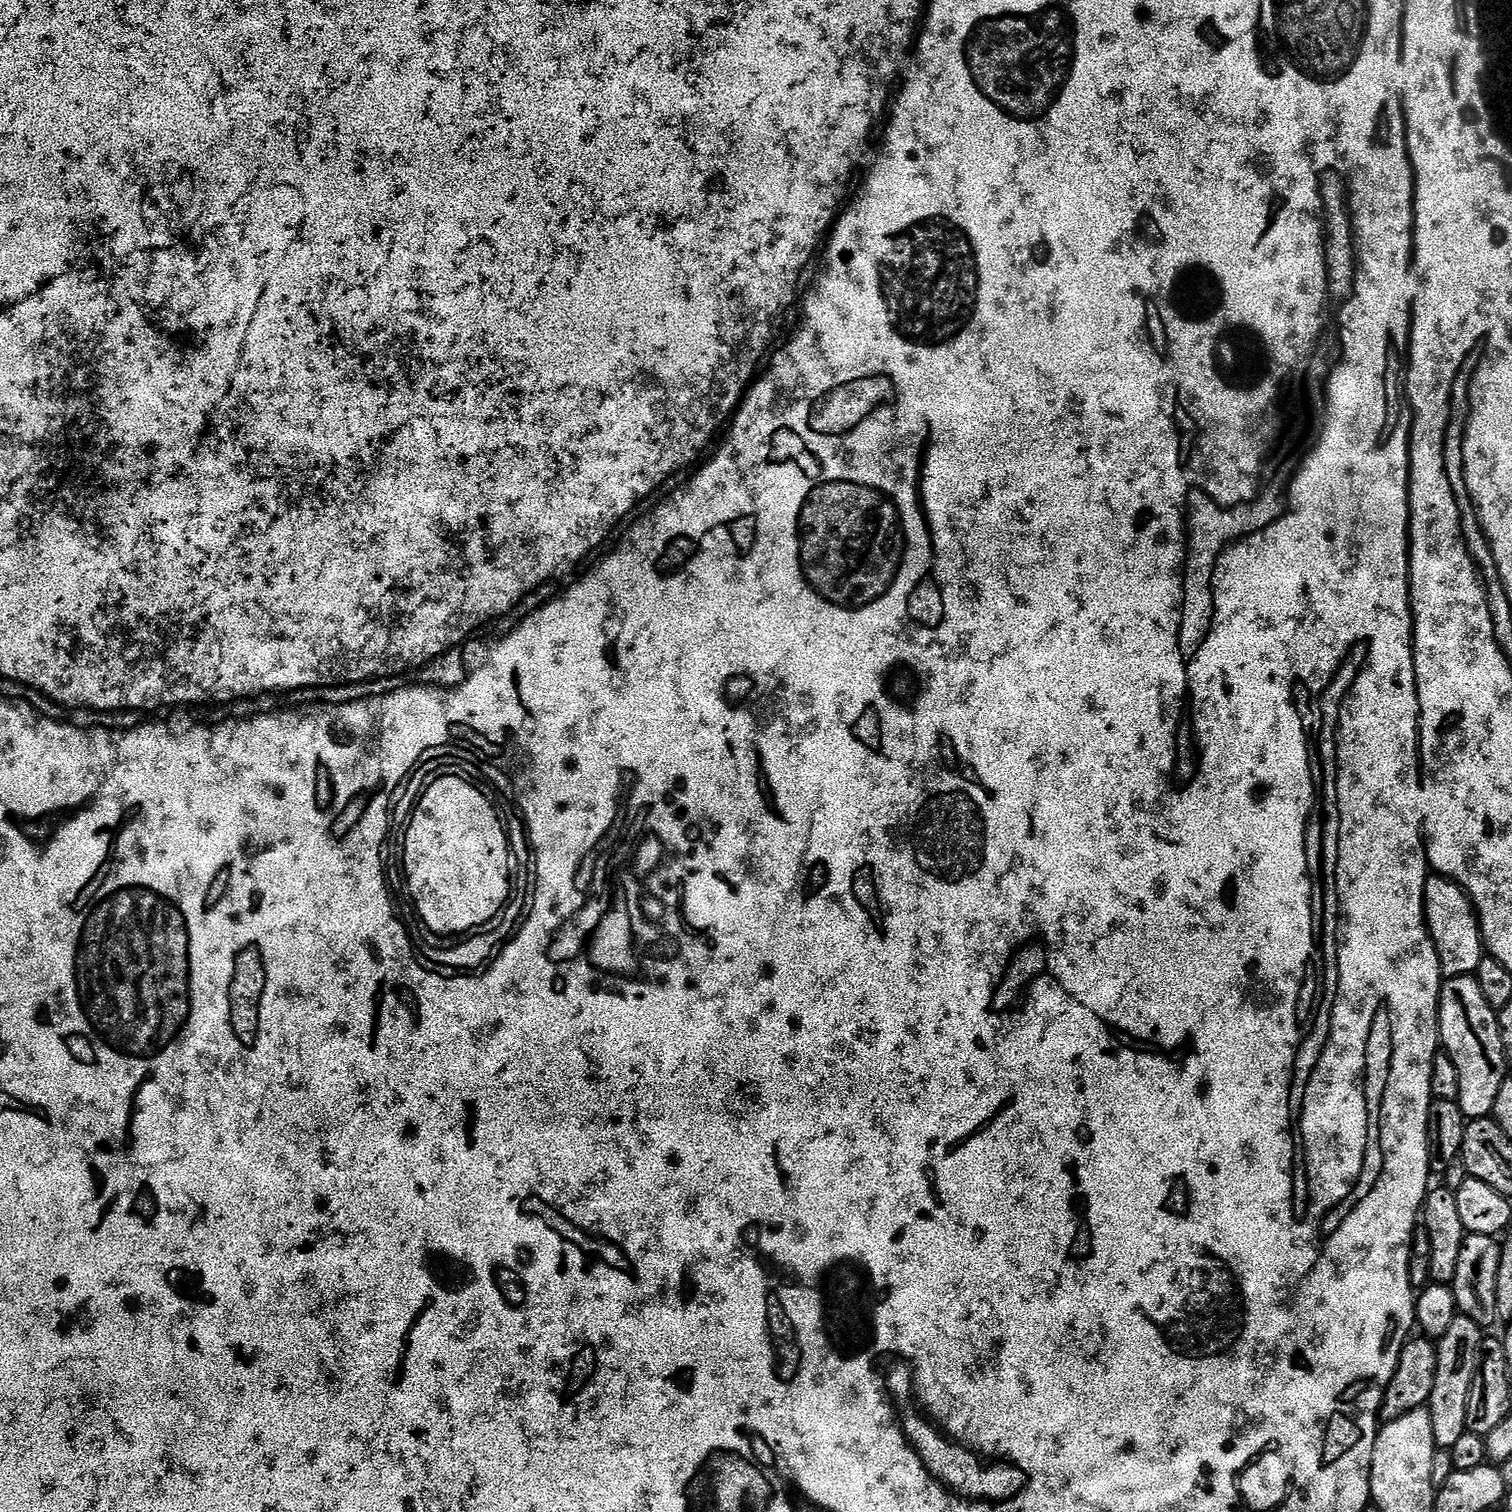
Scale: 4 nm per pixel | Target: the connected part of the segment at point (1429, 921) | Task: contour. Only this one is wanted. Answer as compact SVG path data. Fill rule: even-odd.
M1429 875L1424 884L1424 923L1436 947L1441 977L1470 976L1478 970L1486 955L1484 936L1480 933L1476 908L1463 888L1444 876Z

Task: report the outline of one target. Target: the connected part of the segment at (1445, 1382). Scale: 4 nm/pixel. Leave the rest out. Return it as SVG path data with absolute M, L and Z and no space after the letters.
M1457 1315L1454 1322L1450 1322L1450 1330L1436 1344L1438 1354L1438 1370L1434 1374L1434 1390L1427 1402L1428 1413L1430 1414L1430 1426L1434 1426L1434 1442L1437 1449L1451 1450L1462 1438L1462 1434L1468 1431L1466 1426L1466 1402L1470 1402L1470 1381L1474 1379L1474 1362L1478 1358L1478 1350L1482 1339L1482 1330L1473 1320L1465 1316Z

